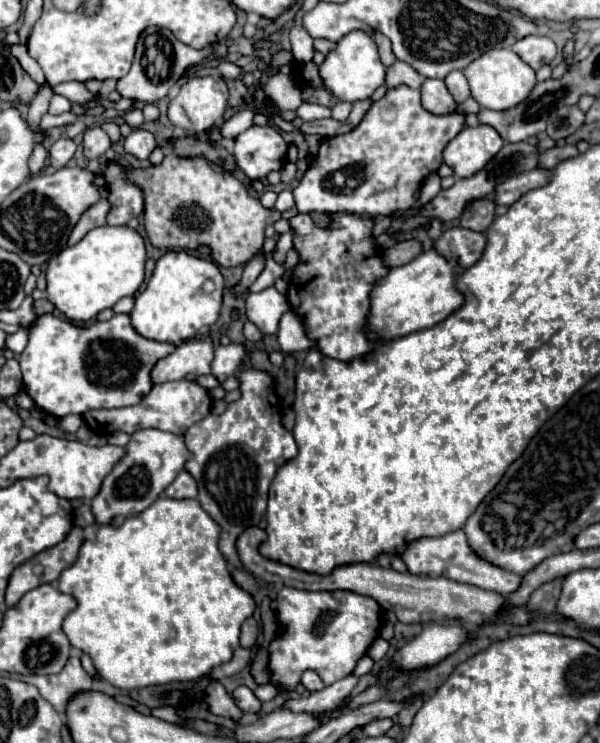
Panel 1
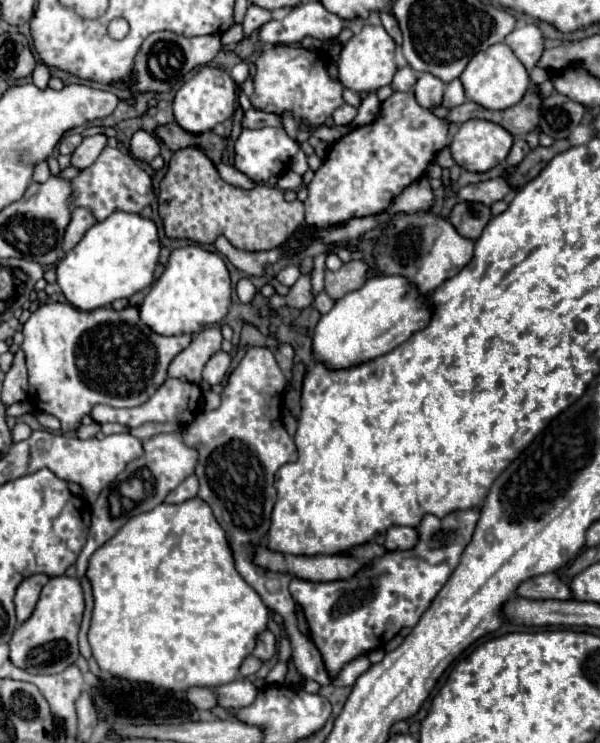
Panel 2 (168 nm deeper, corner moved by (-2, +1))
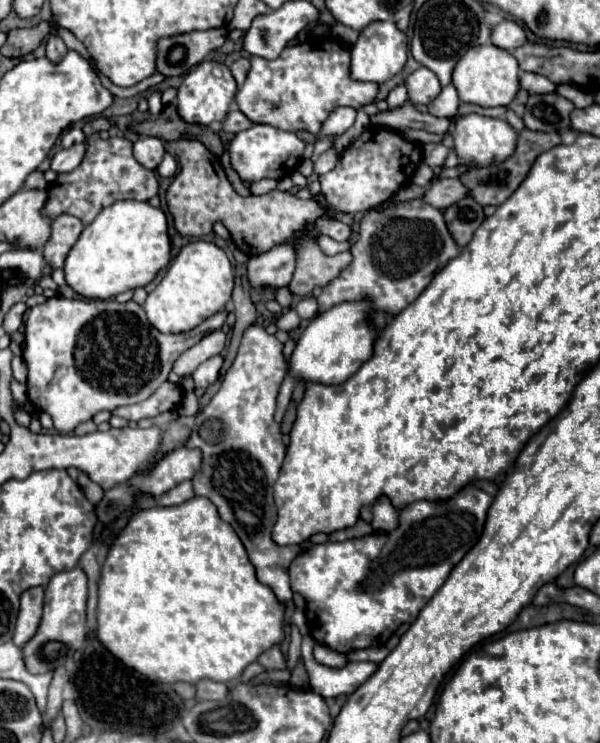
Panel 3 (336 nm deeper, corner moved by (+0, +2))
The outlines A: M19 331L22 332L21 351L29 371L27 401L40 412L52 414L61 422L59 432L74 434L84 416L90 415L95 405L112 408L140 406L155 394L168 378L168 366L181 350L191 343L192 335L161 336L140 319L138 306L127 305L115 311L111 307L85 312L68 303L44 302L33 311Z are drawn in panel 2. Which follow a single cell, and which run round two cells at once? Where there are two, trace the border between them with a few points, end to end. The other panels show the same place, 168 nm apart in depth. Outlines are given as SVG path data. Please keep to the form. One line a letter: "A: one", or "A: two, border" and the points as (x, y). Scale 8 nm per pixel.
A: one

